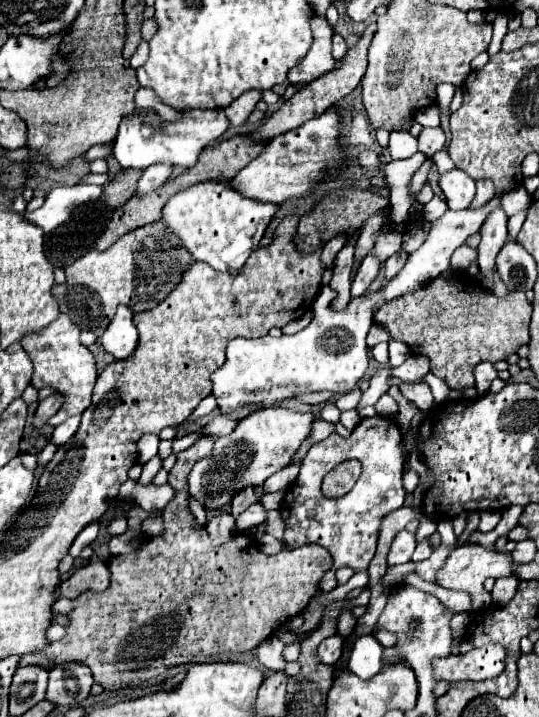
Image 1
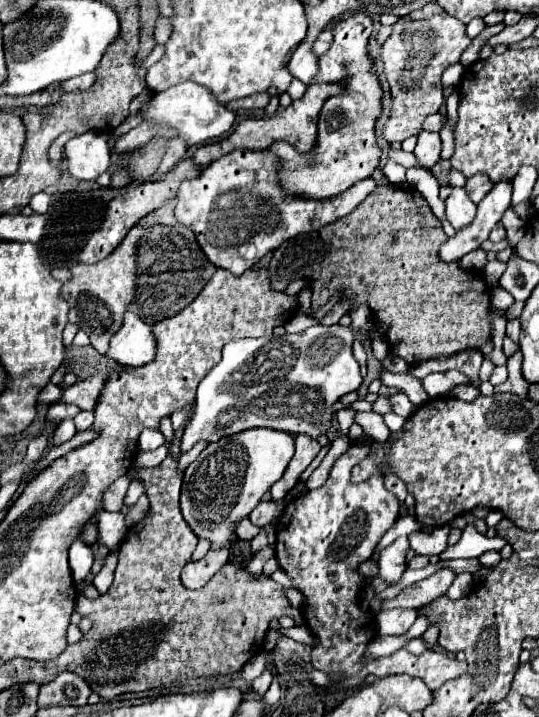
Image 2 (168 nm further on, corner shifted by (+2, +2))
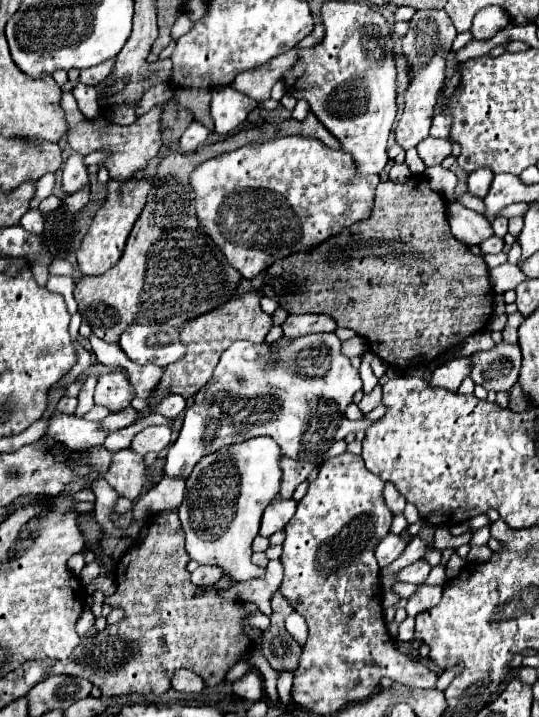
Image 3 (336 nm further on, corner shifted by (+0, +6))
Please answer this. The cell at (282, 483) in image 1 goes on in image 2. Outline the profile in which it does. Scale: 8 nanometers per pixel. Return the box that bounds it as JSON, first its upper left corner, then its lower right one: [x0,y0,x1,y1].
[271,434,321,500]

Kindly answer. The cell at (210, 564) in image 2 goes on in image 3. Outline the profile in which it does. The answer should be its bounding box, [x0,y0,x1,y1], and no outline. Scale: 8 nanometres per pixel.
[191,565,223,586]

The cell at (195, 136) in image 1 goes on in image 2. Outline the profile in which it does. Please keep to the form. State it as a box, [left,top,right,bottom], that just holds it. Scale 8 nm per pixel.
[143,82,235,146]

